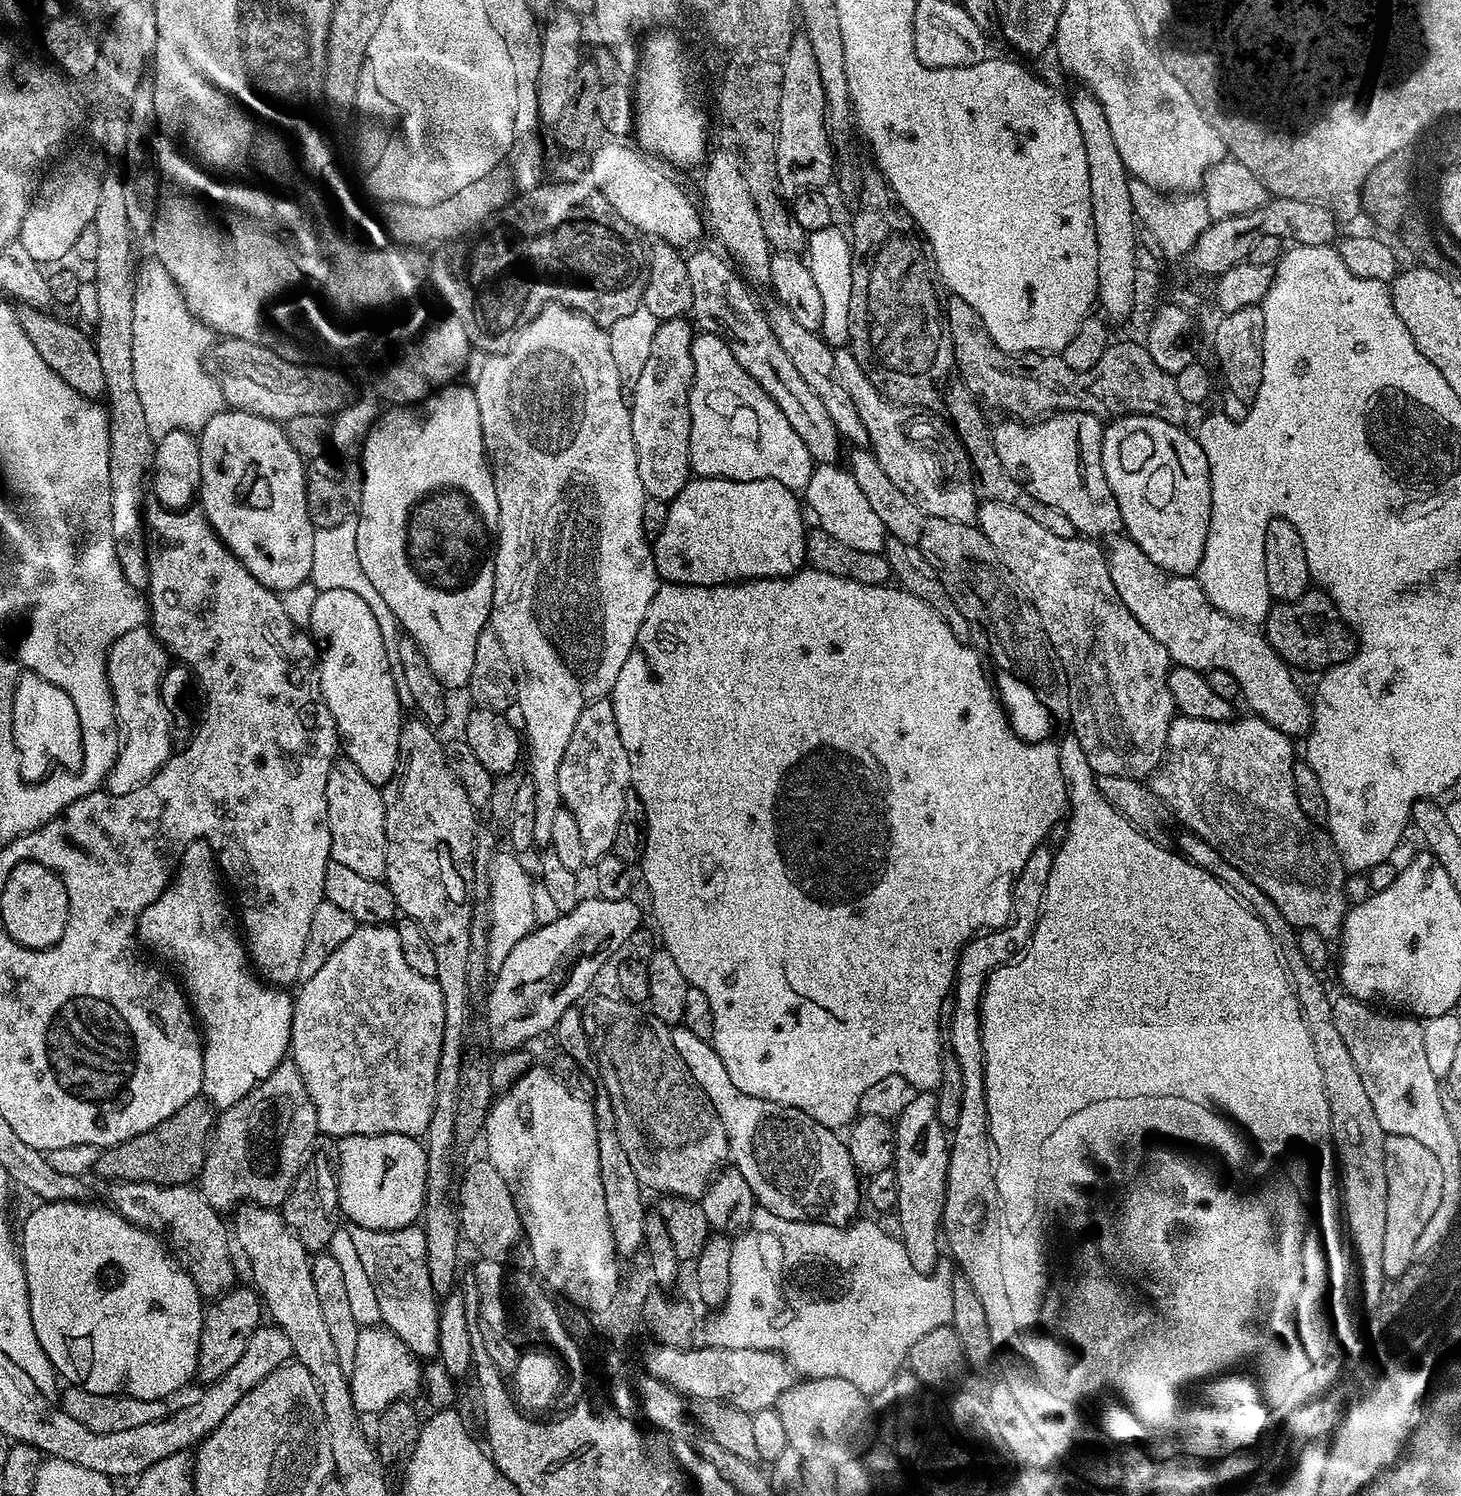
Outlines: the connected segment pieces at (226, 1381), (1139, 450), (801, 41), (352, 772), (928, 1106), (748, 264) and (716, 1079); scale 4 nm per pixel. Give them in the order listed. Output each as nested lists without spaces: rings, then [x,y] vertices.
[[[262,1324],[257,1328],[255,1337],[250,1338],[245,1354],[242,1354],[238,1362],[222,1379],[211,1383],[207,1387],[208,1392],[190,1403],[187,1408],[178,1411],[175,1409],[158,1422],[131,1427],[130,1430],[105,1433],[90,1430],[62,1408],[52,1405],[38,1390],[38,1386],[28,1384],[28,1422],[26,1422],[26,1434],[20,1442],[34,1445],[42,1454],[53,1459],[74,1462],[75,1465],[83,1466],[86,1470],[95,1470],[109,1478],[117,1478],[116,1476],[134,1478],[142,1475],[146,1469],[162,1458],[189,1451],[199,1445],[201,1440],[225,1420],[230,1410],[246,1393],[264,1381],[273,1370],[289,1363],[292,1357],[288,1336],[273,1324]]]
[[[1124,414],[1105,427],[1102,438],[1102,470],[1118,502],[1127,539],[1135,542],[1142,554],[1146,554],[1146,558],[1154,562],[1154,566],[1174,576],[1192,576],[1199,573],[1206,550],[1212,509],[1210,470],[1206,454],[1195,435],[1191,431],[1183,432],[1184,430],[1181,425],[1171,424],[1157,416]]]
[[[804,34],[792,39],[786,62],[782,64],[782,102],[778,102],[776,161],[780,190],[788,198],[803,192],[827,189],[831,180],[833,183],[834,169],[838,164],[826,126],[826,94],[822,86],[822,74],[818,74],[818,62],[814,62],[812,44]]]
[[[337,758],[330,766],[326,782],[326,814],[330,826],[332,860],[362,874],[362,878],[384,880],[386,874],[386,806],[384,793],[371,784],[347,758]]]
[[[922,1090],[913,1095],[912,1100],[900,1111],[894,1121],[896,1130],[896,1161],[894,1164],[898,1178],[898,1202],[894,1216],[900,1219],[898,1235],[906,1246],[906,1254],[914,1270],[932,1272],[941,1263],[942,1221],[944,1219],[944,1199],[948,1181],[948,1150],[950,1140],[940,1121],[940,1112],[932,1103],[937,1093]]]
[[[723,146],[717,149],[717,152],[715,149],[707,157],[702,168],[706,202],[704,208],[709,225],[711,229],[713,226],[727,250],[734,256],[733,261],[739,266],[744,278],[753,285],[754,283],[767,285],[770,276],[770,258],[773,252],[766,240],[766,234],[763,233],[754,198],[751,197],[750,190],[742,179],[742,170],[738,170],[738,162],[734,162],[734,154]]]
[[[683,1026],[673,1027],[671,1033],[674,1050],[678,1050],[695,1082],[704,1084],[705,1090],[718,1102],[728,1135],[731,1163],[746,1178],[755,1196],[755,1203],[770,1210],[770,1214],[778,1214],[778,1218],[787,1220],[816,1220],[819,1224],[833,1224],[839,1228],[853,1223],[857,1219],[856,1211],[860,1204],[862,1208],[862,1180],[850,1158],[847,1143],[841,1137],[839,1140],[836,1137],[839,1135],[833,1129],[822,1126],[802,1110],[742,1094],[742,1090],[730,1082],[730,1074],[726,1074],[722,1058],[718,1058],[709,1041],[698,1038],[698,1034],[690,1034],[690,1030]]]

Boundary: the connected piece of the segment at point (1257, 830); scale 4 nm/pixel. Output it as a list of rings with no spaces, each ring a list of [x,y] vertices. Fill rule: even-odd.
[[[1255,714],[1247,715],[1241,720],[1239,718],[1203,720],[1202,718],[1177,715],[1168,731],[1168,747],[1164,759],[1160,767],[1150,777],[1150,787],[1152,792],[1158,794],[1158,798],[1168,805],[1169,813],[1175,819],[1177,816],[1184,823],[1183,827],[1187,831],[1201,836],[1214,850],[1218,850],[1218,854],[1222,854],[1222,858],[1226,862],[1230,862],[1230,866],[1238,866],[1238,870],[1242,870],[1242,874],[1246,874],[1246,878],[1250,878],[1250,882],[1254,882],[1254,886],[1258,886],[1258,890],[1265,892],[1278,906],[1278,910],[1282,910],[1284,917],[1297,929],[1313,928],[1318,930],[1318,934],[1322,934],[1322,938],[1326,938],[1329,942],[1335,941],[1341,935],[1344,918],[1348,915],[1350,907],[1344,893],[1346,869],[1340,857],[1340,851],[1334,846],[1332,837],[1328,835],[1327,831],[1321,825],[1312,824],[1310,818],[1306,818],[1306,814],[1302,814],[1302,810],[1298,806],[1298,798],[1294,794],[1294,770],[1292,769],[1294,763],[1294,757],[1292,757],[1293,737],[1270,726]]]

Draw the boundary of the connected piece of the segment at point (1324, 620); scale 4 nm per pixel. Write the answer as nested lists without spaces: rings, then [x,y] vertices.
[[[1309,590],[1297,600],[1273,603],[1262,631],[1270,646],[1274,646],[1276,653],[1293,669],[1313,668],[1316,674],[1346,662],[1356,653],[1358,643],[1352,629],[1340,617],[1336,604],[1323,590]]]

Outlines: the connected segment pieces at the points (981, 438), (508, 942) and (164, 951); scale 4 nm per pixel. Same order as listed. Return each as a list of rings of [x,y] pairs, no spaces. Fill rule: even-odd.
[[[952,377],[948,380],[948,407],[952,412],[953,420],[956,420],[956,424],[952,428],[960,436],[961,444],[969,456],[975,486],[984,500],[1006,502],[1010,506],[1022,510],[1022,514],[1030,514],[1030,518],[1034,518],[1034,522],[1038,522],[1038,526],[1050,530],[1050,534],[1058,534],[1058,538],[1070,538],[1077,535],[1074,522],[1070,522],[1070,518],[1066,518],[1066,514],[1054,510],[1054,506],[1046,506],[1046,502],[1038,502],[1038,498],[1034,498],[1034,494],[1030,494],[1018,481],[1010,478],[1010,474],[1006,474],[1006,466],[1002,466],[1002,462],[998,462],[998,450],[994,450],[990,423],[988,424],[987,418],[984,417],[985,409],[981,407],[976,397],[970,394],[968,387],[961,387],[960,380]]]
[[[500,850],[493,855],[491,869],[487,874],[488,952],[492,954],[497,952],[501,957],[510,954],[510,950],[514,950],[514,946],[518,946],[518,942],[522,942],[522,938],[529,936],[538,924],[538,919],[536,920],[536,896],[532,893],[532,880],[528,877],[523,862],[520,861],[523,859],[511,851],[508,852],[501,852]]]
[[[207,855],[181,856],[179,867],[168,887],[140,915],[138,936],[146,944],[148,940],[149,949],[152,947],[164,956],[180,956],[180,972],[184,975],[182,984],[202,1025],[202,1095],[213,1109],[223,1110],[237,1104],[243,1096],[250,1094],[250,1090],[270,1078],[270,1074],[279,1064],[285,1063],[292,1042],[293,997],[287,996],[283,987],[269,986],[254,971],[245,941],[238,931],[234,912],[228,909],[228,904],[224,901],[224,892],[219,884],[222,876],[218,871],[215,855]]]

